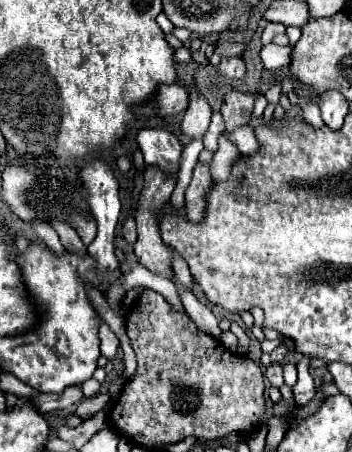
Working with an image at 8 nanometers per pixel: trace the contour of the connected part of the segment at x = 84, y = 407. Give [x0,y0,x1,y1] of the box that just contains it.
[76,392,110,422]

